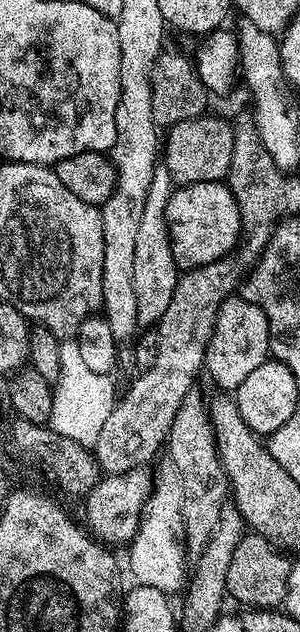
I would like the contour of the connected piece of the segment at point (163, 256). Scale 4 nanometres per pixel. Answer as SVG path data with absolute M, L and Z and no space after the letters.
M165 168L155 169L152 184L148 184L148 200L144 200L144 213L140 219L140 229L136 236L136 256L132 271L132 285L136 292L136 316L138 325L150 328L159 318L168 312L168 304L172 304L172 292L176 292L176 284L180 271L172 256L170 243L170 225L166 223L168 200L174 195L176 183Z

